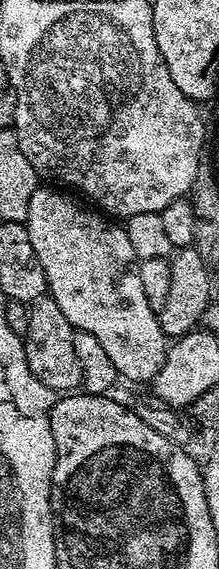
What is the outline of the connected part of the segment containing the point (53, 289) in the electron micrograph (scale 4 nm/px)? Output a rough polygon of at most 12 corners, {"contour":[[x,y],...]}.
{"contour":[[34,191],[23,222],[48,298],[122,380],[167,337],[124,226]]}

